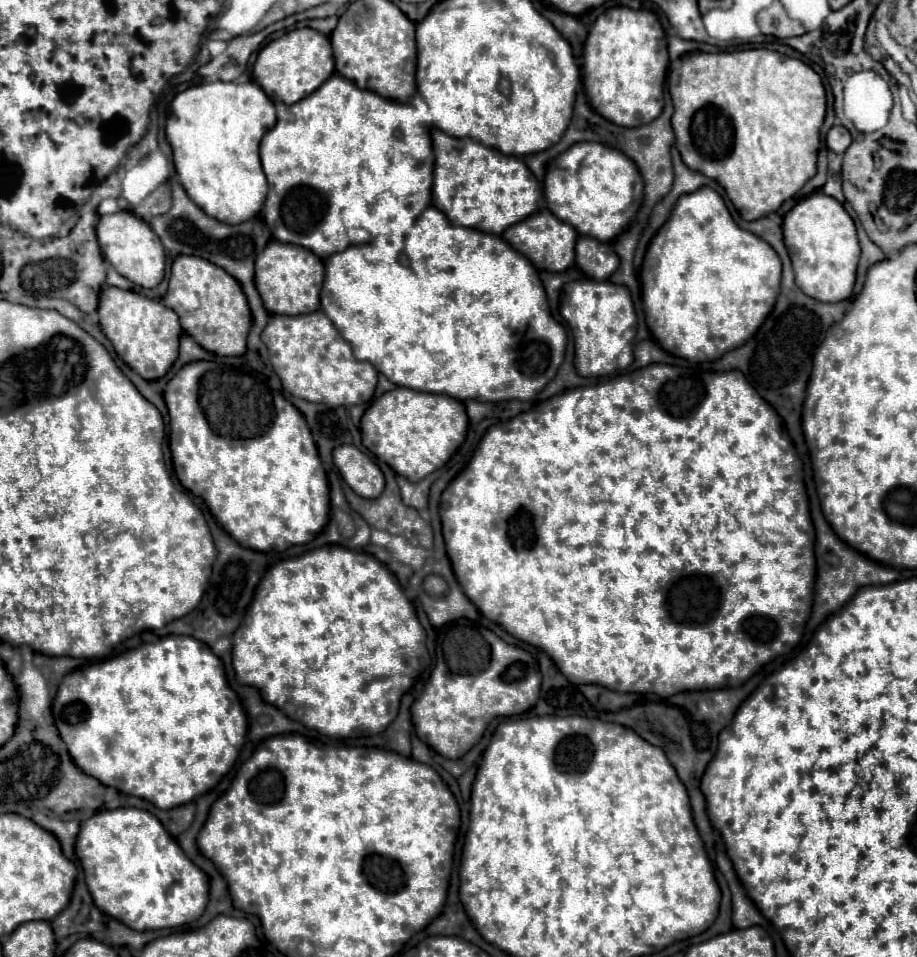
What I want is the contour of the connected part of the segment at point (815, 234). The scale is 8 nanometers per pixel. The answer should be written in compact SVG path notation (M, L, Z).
M814 192L786 214L782 228L784 244L792 258L792 268L800 290L820 302L840 302L850 298L856 282L860 244L854 220L844 206L824 192Z

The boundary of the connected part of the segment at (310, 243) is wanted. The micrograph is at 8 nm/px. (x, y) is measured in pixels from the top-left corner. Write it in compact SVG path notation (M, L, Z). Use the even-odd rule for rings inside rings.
M332 74L316 92L312 92L312 96L306 96L304 100L292 104L288 110L294 114L294 120L278 120L276 126L272 130L268 130L268 134L260 142L262 168L268 178L268 186L270 186L270 194L264 202L262 216L264 216L266 226L272 230L272 236L280 242L304 246L320 258L342 252L344 248L354 246L354 244L366 244L376 238L406 236L408 230L414 226L416 218L432 202L432 180L434 180L434 150L432 150L432 136L430 136L432 122L430 122L428 106L424 104L424 100L418 96L418 108L410 102L394 102L394 100L388 100L388 98L372 92L372 90L358 88L352 80L348 80L340 74Z

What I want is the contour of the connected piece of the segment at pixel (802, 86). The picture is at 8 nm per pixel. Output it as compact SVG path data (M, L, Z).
M750 48L750 50L736 50L736 52L720 52L720 54L706 54L706 52L694 52L684 56L680 60L678 68L672 68L668 74L668 90L674 102L674 116L672 116L672 128L676 134L676 148L682 154L684 164L690 170L702 172L708 178L714 178L728 194L730 202L734 208L740 212L744 220L758 220L770 212L776 212L784 200L792 198L814 174L816 174L816 158L818 158L818 148L820 148L820 126L824 122L824 112L826 112L826 96L824 96L824 86L820 76L802 60L784 56L774 50L766 48Z

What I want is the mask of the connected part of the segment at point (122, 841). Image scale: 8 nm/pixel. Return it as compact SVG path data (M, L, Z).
M116 808L96 812L92 818L80 824L80 834L76 838L76 856L84 868L86 884L96 906L138 932L176 928L194 922L206 908L210 890L206 872L200 870L192 860L188 860L178 842L168 836L160 820L146 810Z

